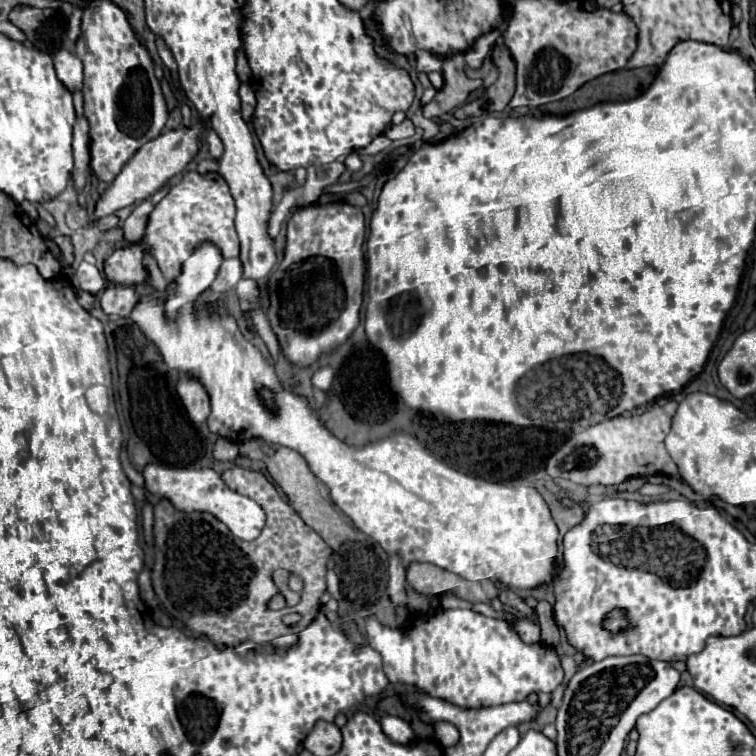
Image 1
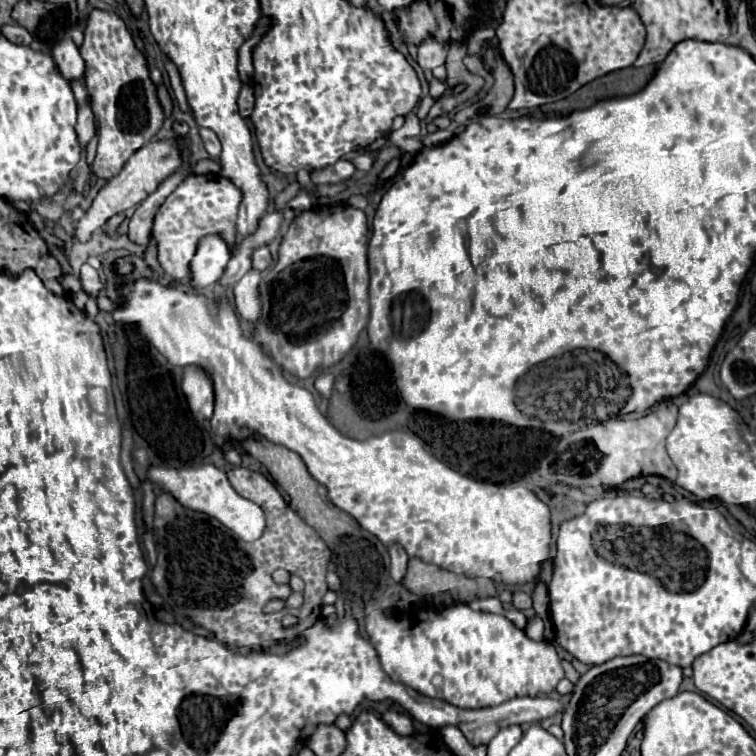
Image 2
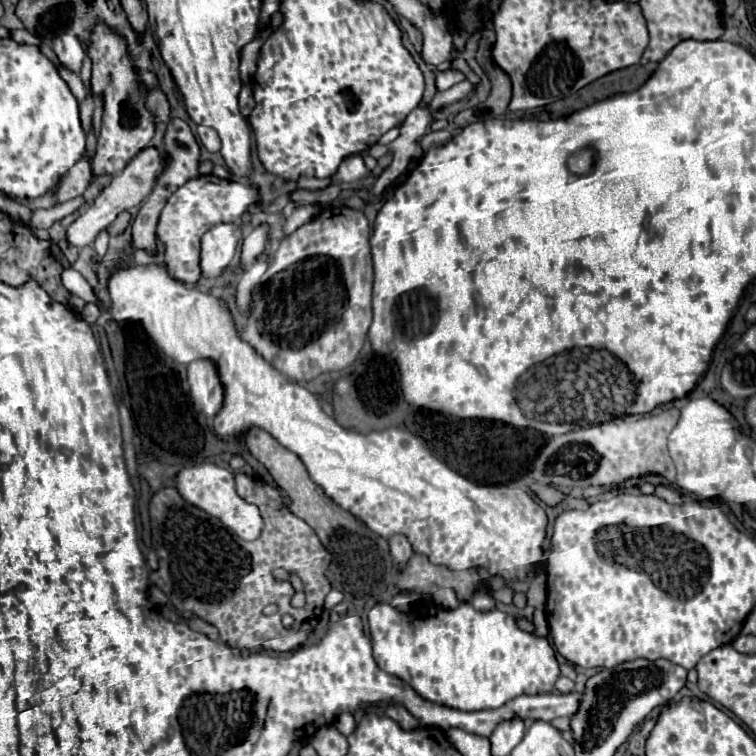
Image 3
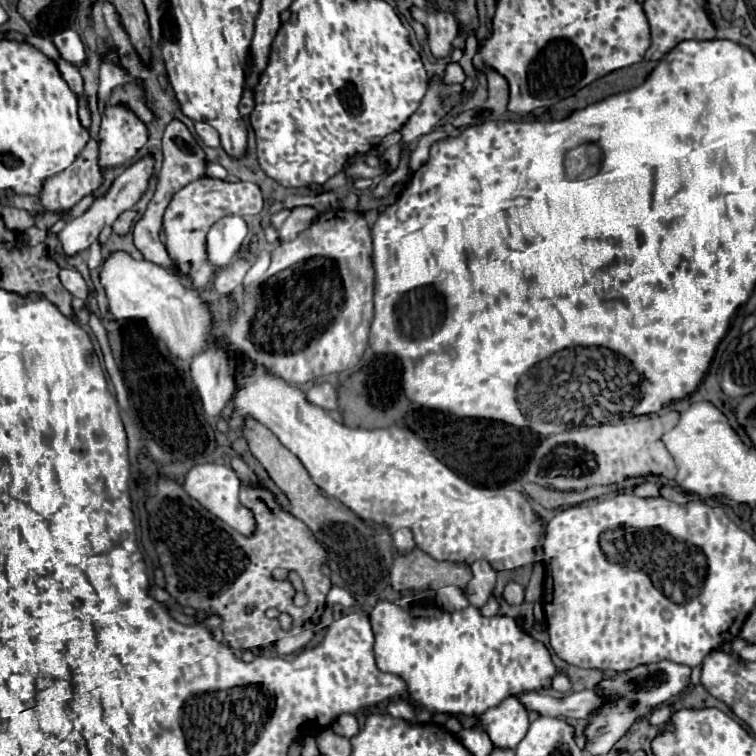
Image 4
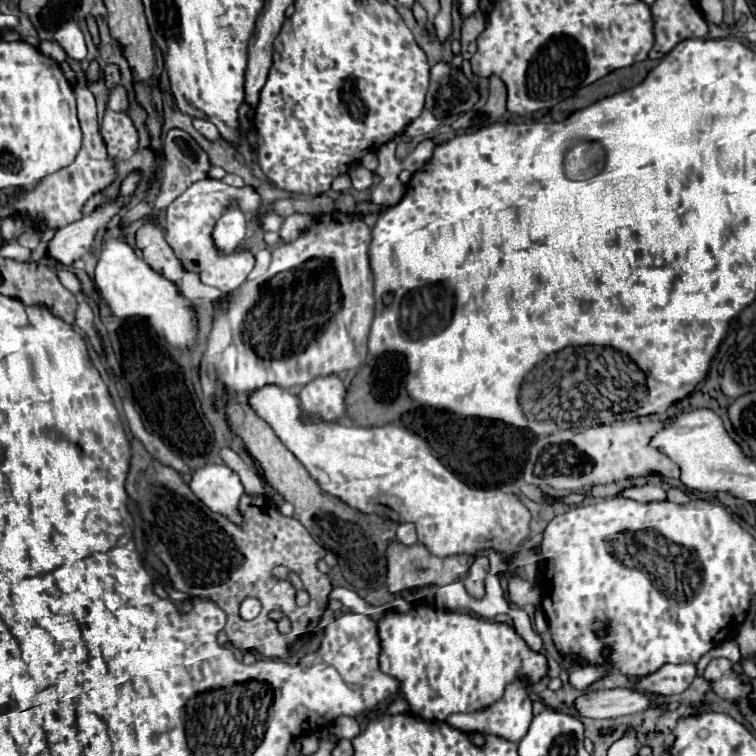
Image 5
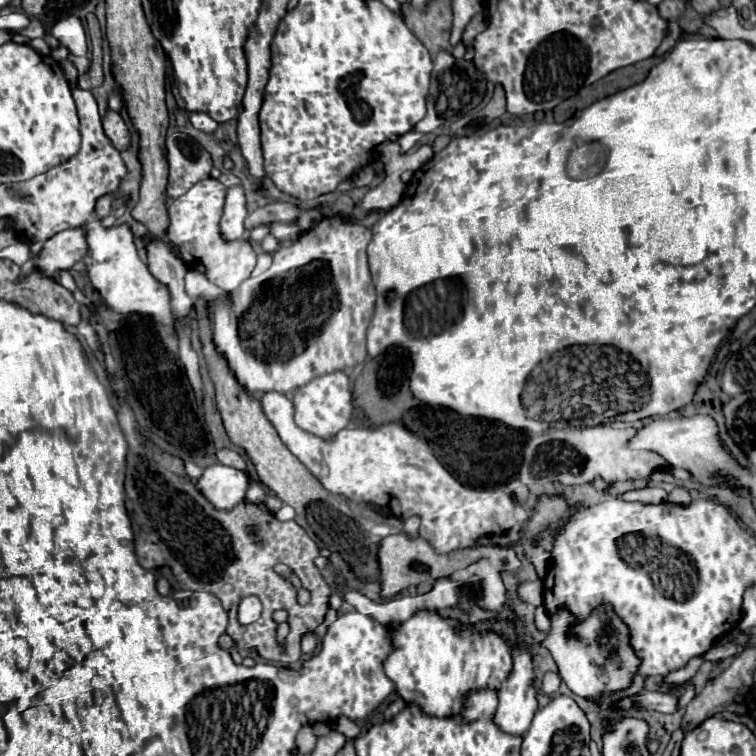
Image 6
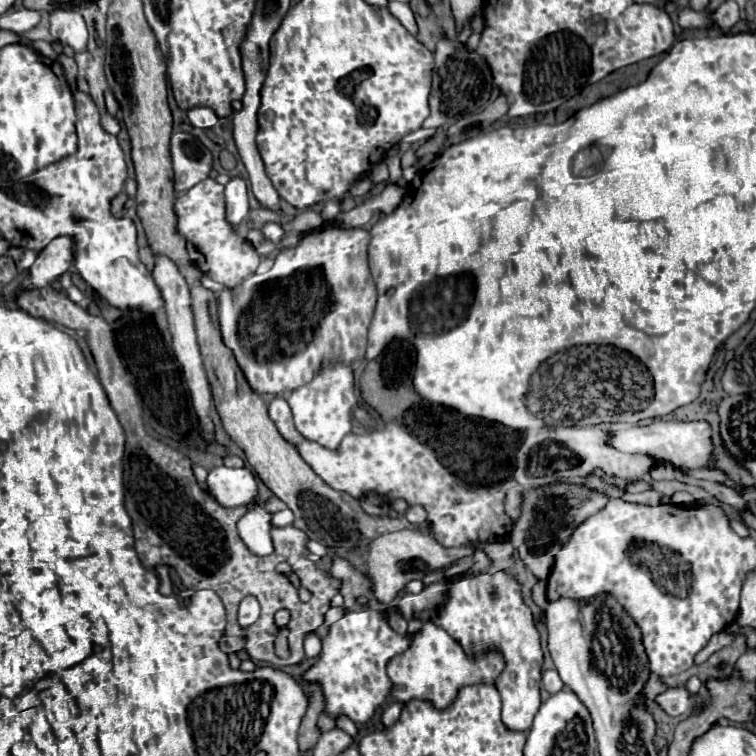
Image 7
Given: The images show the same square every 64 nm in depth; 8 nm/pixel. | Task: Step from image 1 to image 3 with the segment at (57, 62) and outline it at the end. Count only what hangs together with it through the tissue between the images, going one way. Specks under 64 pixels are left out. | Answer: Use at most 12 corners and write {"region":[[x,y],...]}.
{"region":[[74,32],[56,36],[60,64],[80,72],[84,48]]}

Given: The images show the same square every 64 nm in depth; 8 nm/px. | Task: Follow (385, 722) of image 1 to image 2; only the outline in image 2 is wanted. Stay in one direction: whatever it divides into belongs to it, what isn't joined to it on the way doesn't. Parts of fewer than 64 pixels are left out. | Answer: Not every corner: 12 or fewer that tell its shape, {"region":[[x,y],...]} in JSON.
{"region":[[388,710],[382,716],[398,734],[408,736],[414,724],[406,714]]}

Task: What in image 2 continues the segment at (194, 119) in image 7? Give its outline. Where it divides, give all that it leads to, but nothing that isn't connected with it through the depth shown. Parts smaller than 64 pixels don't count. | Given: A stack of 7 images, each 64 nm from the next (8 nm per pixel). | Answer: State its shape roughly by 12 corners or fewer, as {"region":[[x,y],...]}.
{"region":[[200,128],[206,152],[220,154],[220,140],[210,128]]}

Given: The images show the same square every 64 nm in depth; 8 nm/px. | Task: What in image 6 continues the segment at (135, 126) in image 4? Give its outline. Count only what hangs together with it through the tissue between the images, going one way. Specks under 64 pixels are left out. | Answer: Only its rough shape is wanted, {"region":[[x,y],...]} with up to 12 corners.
{"region":[[106,112],[102,126],[118,150],[128,146],[128,126],[118,112]]}

